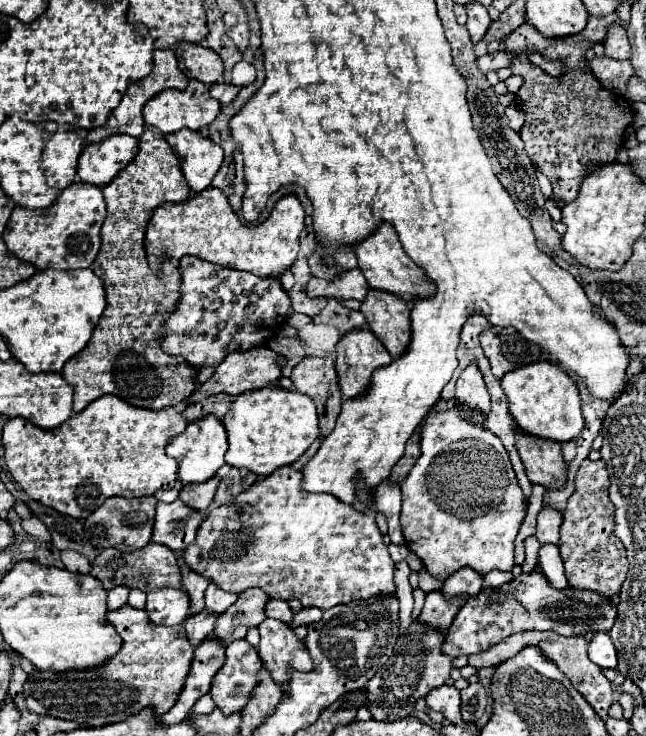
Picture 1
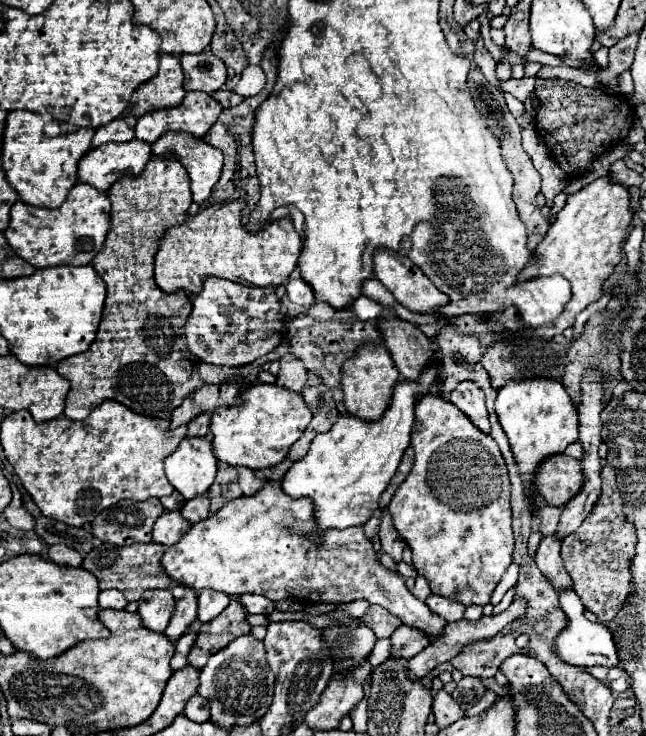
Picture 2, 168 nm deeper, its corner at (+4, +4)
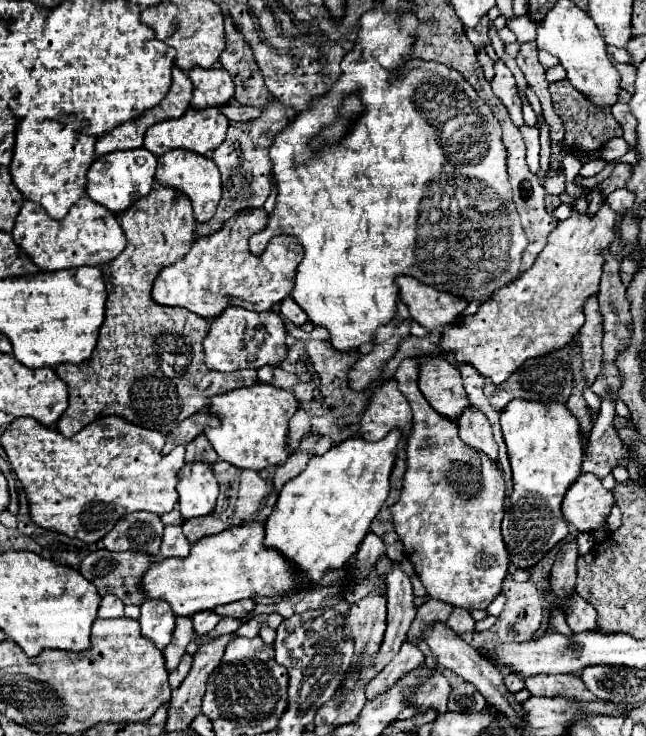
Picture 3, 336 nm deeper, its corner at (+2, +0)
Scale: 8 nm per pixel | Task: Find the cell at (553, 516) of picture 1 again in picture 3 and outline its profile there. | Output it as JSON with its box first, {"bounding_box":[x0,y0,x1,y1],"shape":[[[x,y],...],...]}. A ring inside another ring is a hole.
{"bounding_box":[566,595,598,633],"shape":[[[572,595],[566,599],[566,623],[574,633],[598,631],[596,619],[598,615],[594,607],[588,605],[580,595]]]}

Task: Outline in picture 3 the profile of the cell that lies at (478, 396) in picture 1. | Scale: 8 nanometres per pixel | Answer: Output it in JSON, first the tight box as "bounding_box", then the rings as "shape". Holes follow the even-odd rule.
{"bounding_box":[458,407,498,463],"shape":[[[470,407],[458,419],[458,431],[460,431],[460,439],[468,447],[472,447],[474,451],[480,451],[480,453],[488,455],[488,459],[492,459],[494,463],[498,463],[498,445],[492,439],[490,423],[488,423],[488,419],[476,407]]]}

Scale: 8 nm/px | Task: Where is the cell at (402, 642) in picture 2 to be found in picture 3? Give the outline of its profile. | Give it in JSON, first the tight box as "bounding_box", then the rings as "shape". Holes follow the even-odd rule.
{"bounding_box":[366,645,424,701],"shape":[[[402,645],[400,653],[366,685],[366,699],[370,701],[386,693],[394,683],[398,683],[398,679],[402,679],[402,675],[420,665],[424,665],[422,651],[416,645]]]}

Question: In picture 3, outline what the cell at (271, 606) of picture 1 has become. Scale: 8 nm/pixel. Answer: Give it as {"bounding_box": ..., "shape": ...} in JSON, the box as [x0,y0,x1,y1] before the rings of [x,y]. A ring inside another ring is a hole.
{"bounding_box":[214,599,254,619],"shape":[[[244,599],[244,601],[234,601],[222,607],[214,607],[214,613],[220,617],[234,617],[234,619],[242,619],[246,615],[250,615],[254,609],[254,601],[252,599]]]}

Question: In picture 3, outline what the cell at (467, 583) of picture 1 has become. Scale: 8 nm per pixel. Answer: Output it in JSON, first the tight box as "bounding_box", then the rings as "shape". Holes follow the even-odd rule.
{"bounding_box":[406,599,454,643],"shape":[[[428,599],[426,603],[422,603],[416,611],[416,619],[412,621],[412,627],[408,631],[406,641],[414,643],[414,641],[422,641],[424,639],[424,629],[436,621],[446,621],[448,615],[452,613],[454,607],[450,607],[448,603],[436,601],[436,599]]]}

